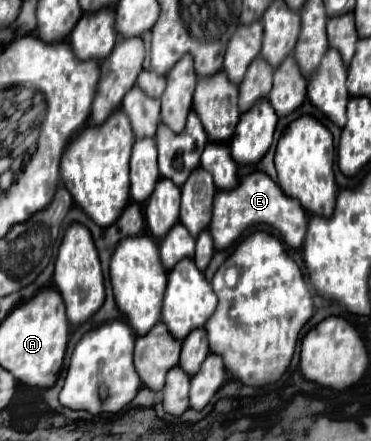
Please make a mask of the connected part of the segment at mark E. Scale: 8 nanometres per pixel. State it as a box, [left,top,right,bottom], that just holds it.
[208,171,308,251]

